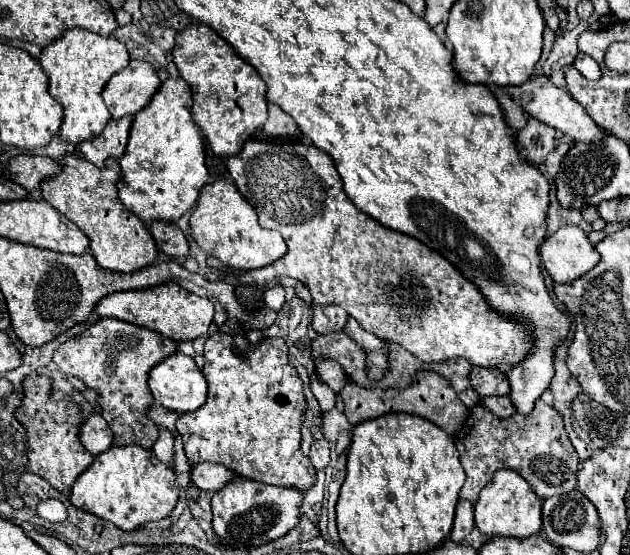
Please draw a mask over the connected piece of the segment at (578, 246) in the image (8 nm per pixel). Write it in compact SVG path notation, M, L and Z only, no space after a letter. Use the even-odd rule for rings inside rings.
M563 225L541 245L541 261L555 283L571 283L593 269L601 255L577 225Z

